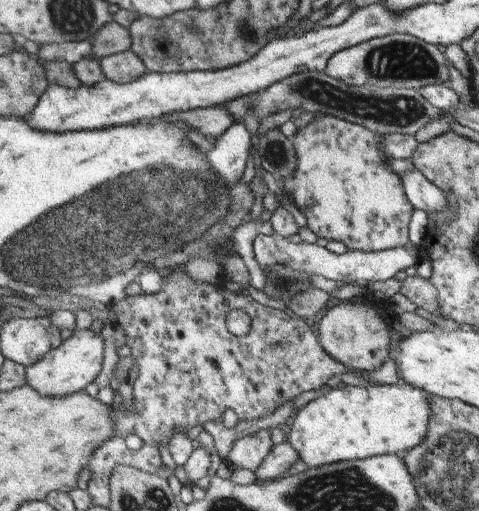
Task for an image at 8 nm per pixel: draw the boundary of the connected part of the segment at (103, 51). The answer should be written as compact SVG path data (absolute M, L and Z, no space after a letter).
M113 21L111 24L106 24L94 36L93 56L101 60L107 56L128 51L132 48L132 40L130 28L125 28Z

